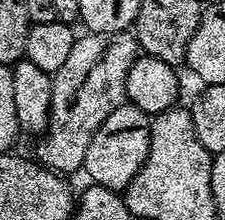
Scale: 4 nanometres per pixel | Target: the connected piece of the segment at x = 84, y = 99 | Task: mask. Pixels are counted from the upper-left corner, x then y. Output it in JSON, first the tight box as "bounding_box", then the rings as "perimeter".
{"bounding_box":[33,32,140,175],"perimeter":[[[87,32],[75,40],[68,60],[52,74],[52,99],[50,100],[50,124],[48,131],[37,138],[33,156],[38,164],[53,169],[59,175],[71,175],[83,168],[88,155],[88,143],[92,143],[92,133],[98,130],[100,123],[116,111],[126,101],[126,76],[132,63],[140,56],[137,41],[129,32],[112,34],[94,34]]]}

